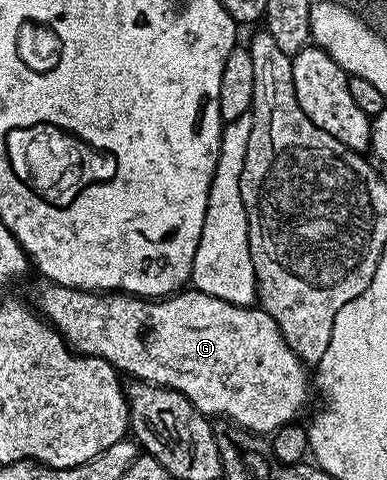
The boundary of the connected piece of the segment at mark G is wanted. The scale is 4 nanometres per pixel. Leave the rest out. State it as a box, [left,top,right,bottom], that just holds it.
[28,277,312,437]

